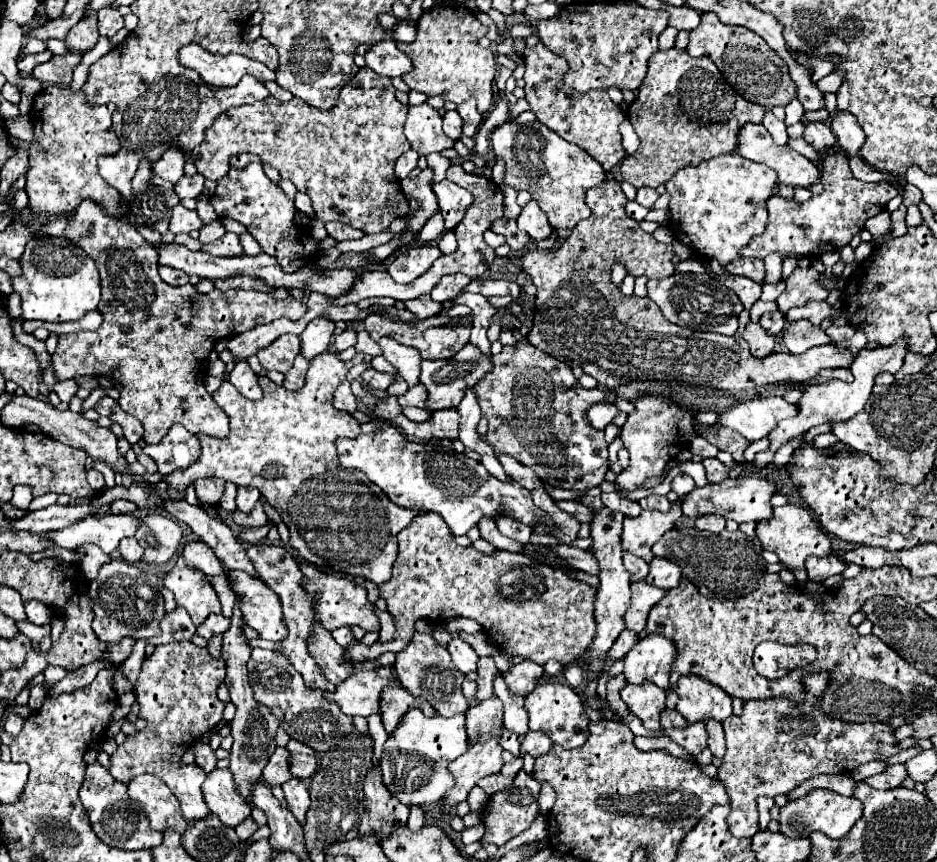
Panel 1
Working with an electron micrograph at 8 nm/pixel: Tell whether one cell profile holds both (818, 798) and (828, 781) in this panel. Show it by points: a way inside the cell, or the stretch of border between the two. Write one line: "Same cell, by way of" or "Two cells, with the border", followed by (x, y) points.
Two cells, with the border (789, 802), (805, 797), (807, 793), (816, 788), (830, 789), (841, 795), (853, 796)

